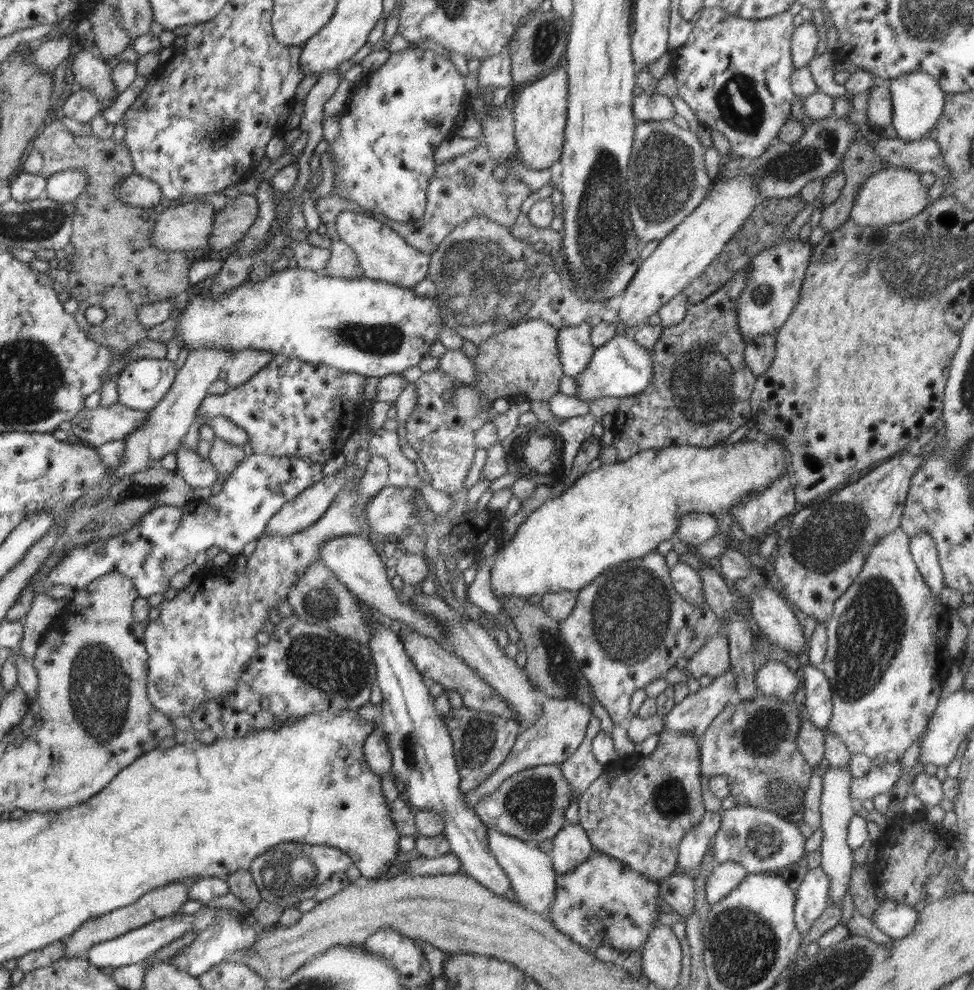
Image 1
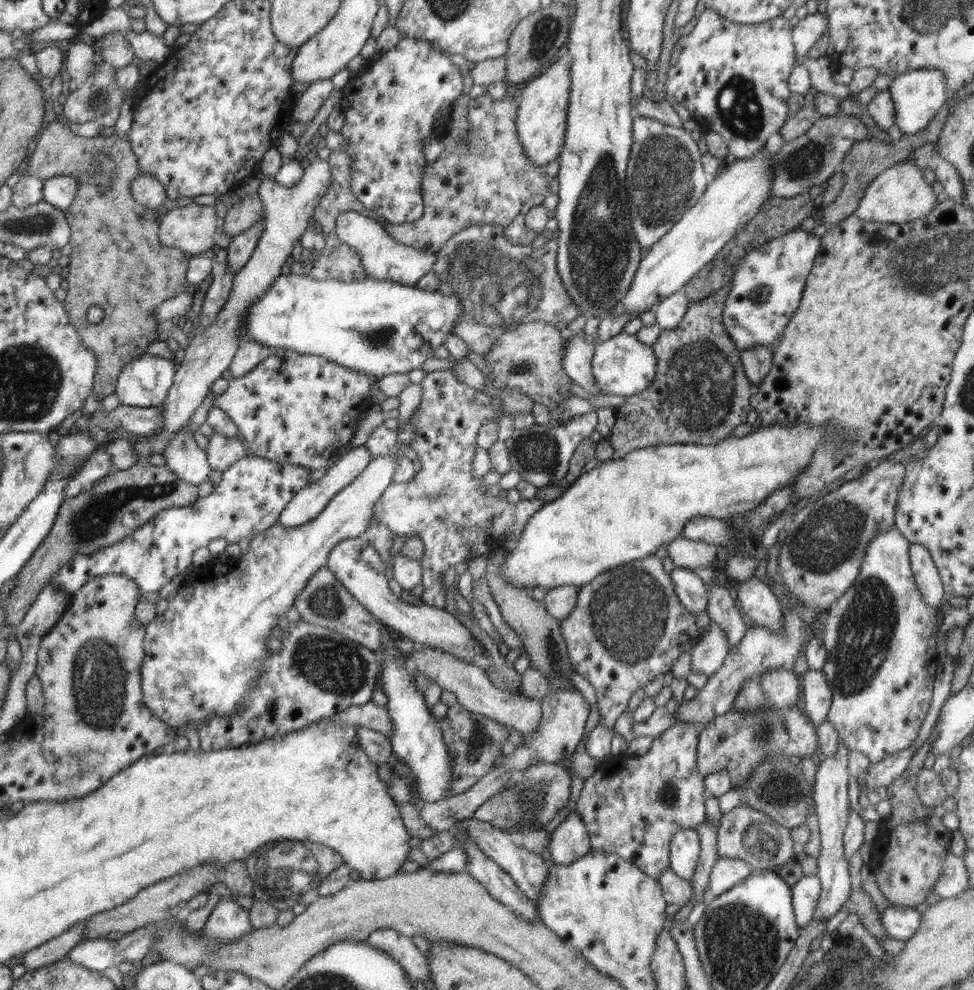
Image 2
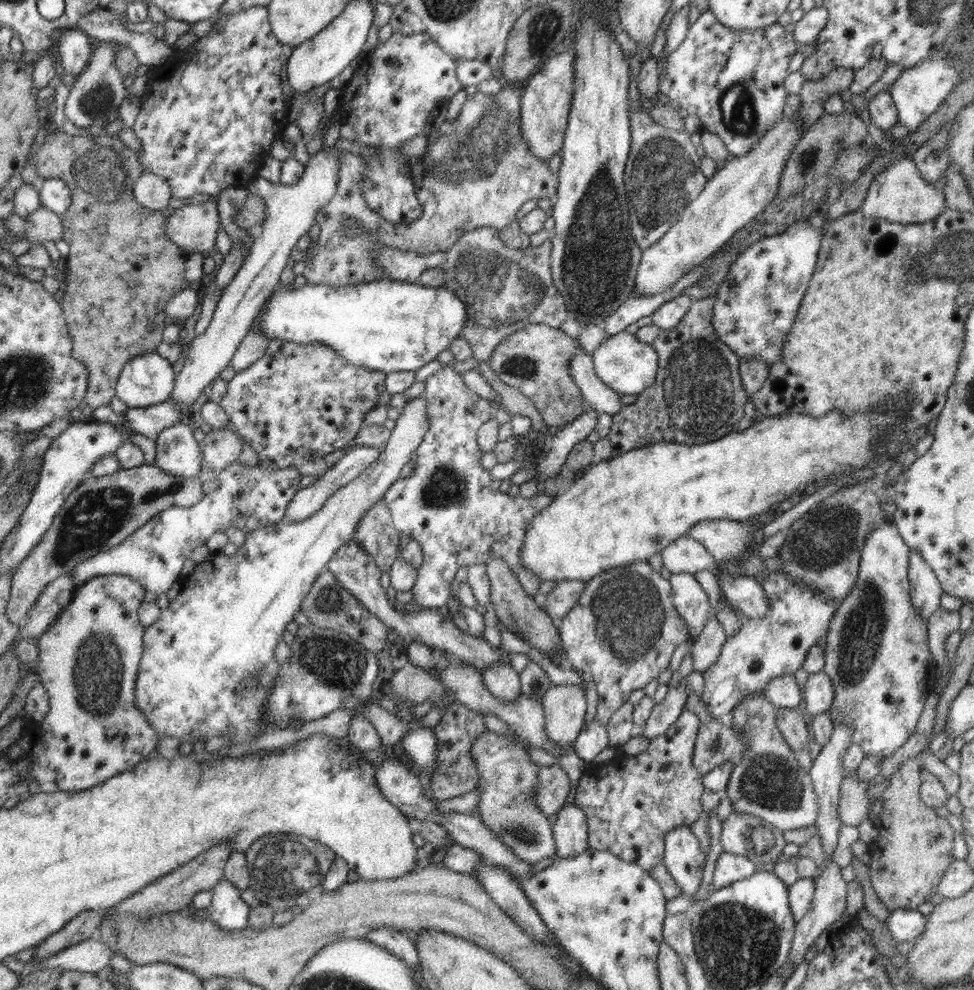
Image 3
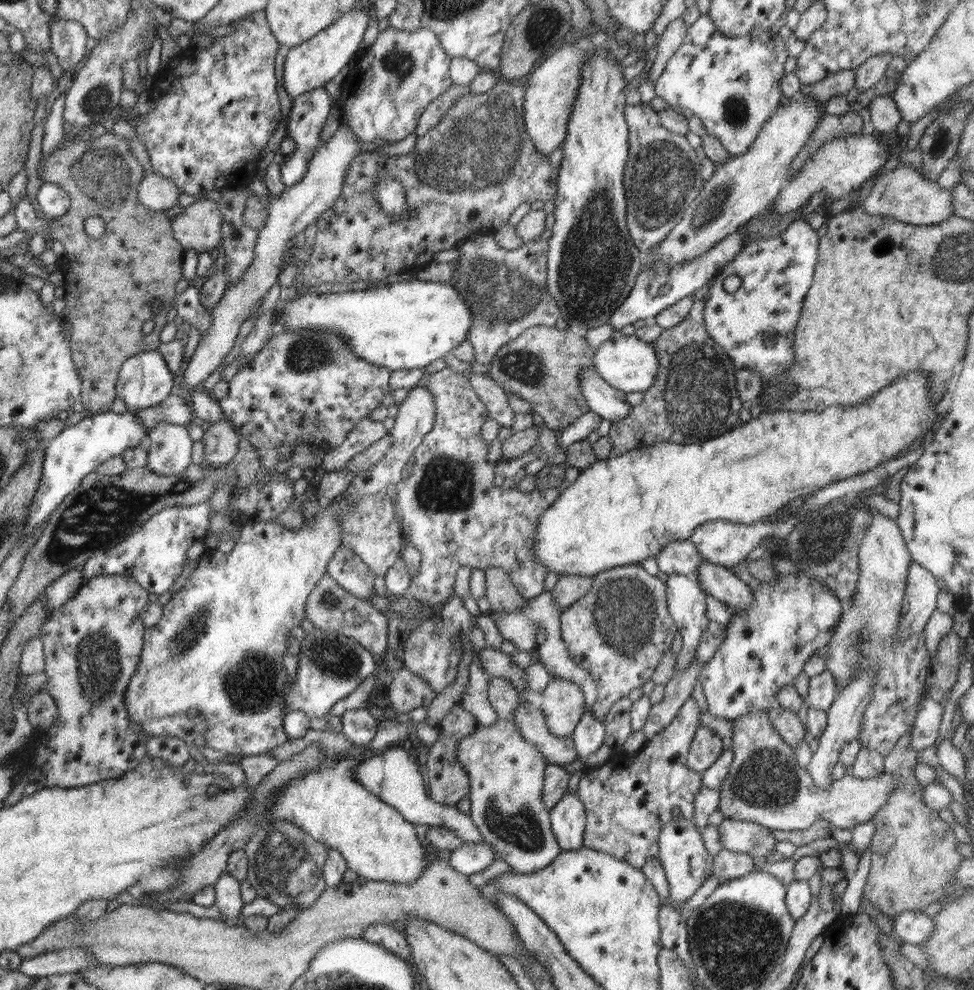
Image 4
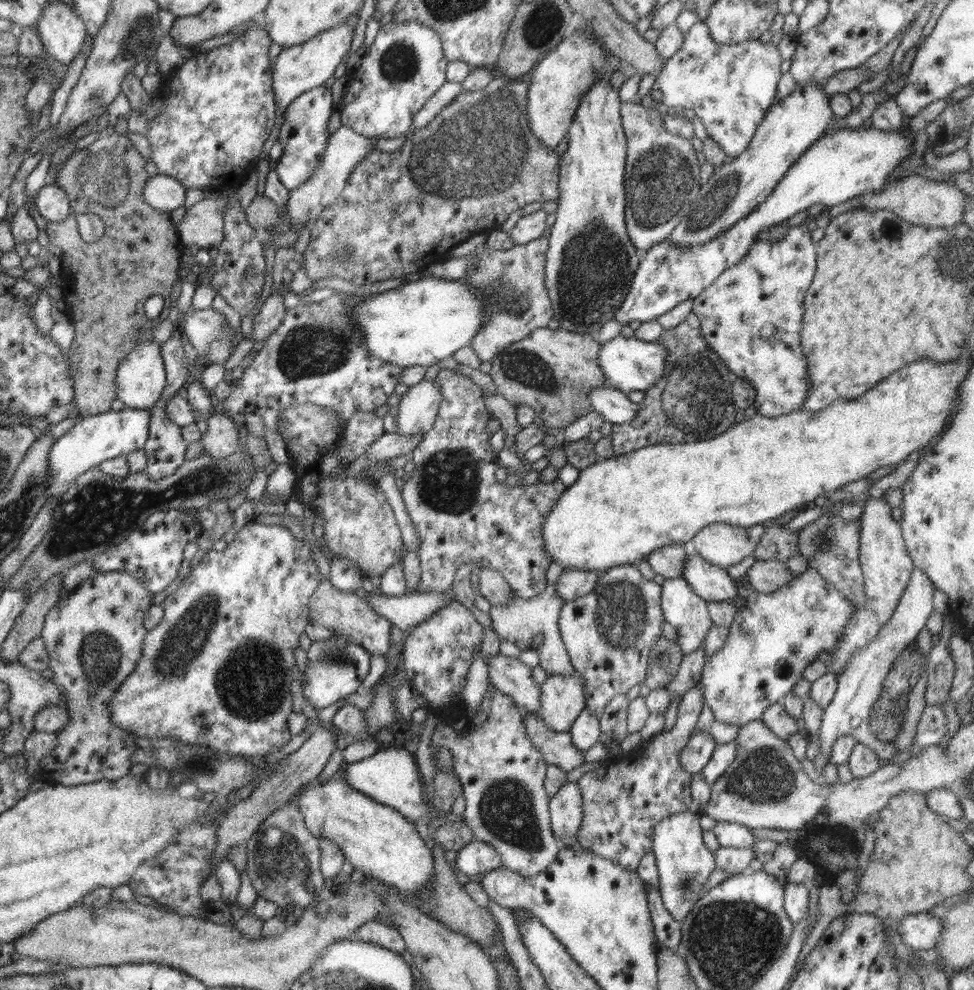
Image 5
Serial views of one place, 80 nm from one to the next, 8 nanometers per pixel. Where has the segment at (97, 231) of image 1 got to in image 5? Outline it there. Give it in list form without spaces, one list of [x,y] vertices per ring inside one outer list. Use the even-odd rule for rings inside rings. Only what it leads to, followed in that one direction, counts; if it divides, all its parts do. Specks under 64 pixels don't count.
[[[120,129],[118,131],[115,131],[111,135],[104,133],[99,139],[96,140],[96,142],[90,144],[90,146],[88,146],[87,148],[80,150],[80,152],[74,151],[73,154],[67,158],[66,162],[61,165],[60,170],[57,171],[57,175],[53,183],[67,194],[70,204],[70,218],[67,218],[60,223],[48,223],[45,231],[47,232],[48,240],[51,243],[51,247],[54,249],[60,248],[60,251],[58,251],[61,258],[61,272],[59,277],[61,277],[62,283],[60,284],[59,292],[61,293],[62,298],[66,300],[66,304],[69,308],[69,321],[72,325],[74,325],[75,328],[75,337],[70,349],[68,350],[68,356],[71,362],[72,372],[74,372],[73,383],[75,388],[76,401],[76,409],[74,410],[74,412],[79,414],[81,417],[101,414],[103,412],[108,412],[111,410],[112,401],[117,397],[115,376],[120,361],[139,342],[154,339],[154,337],[152,336],[152,330],[154,327],[158,326],[160,322],[164,322],[164,320],[167,319],[171,303],[170,296],[172,296],[172,290],[175,282],[179,279],[180,266],[182,263],[180,258],[180,249],[182,247],[182,244],[179,240],[176,226],[174,226],[171,220],[171,214],[156,210],[152,208],[152,206],[148,206],[148,204],[144,202],[144,198],[142,198],[142,191],[144,191],[144,185],[146,185],[146,181],[148,181],[148,178],[149,176],[147,174],[147,171],[145,170],[144,158],[139,154],[138,150],[136,150],[134,144],[132,144],[130,139],[126,137],[126,134],[123,134],[122,130]],[[88,213],[99,216],[106,225],[103,237],[93,243],[88,243],[81,239],[80,233],[78,233],[77,222],[73,219],[78,214]],[[151,296],[163,296],[163,299],[165,300],[164,308],[162,309],[159,316],[156,318],[148,318],[144,313],[144,303]],[[137,332],[142,332],[142,335],[140,335],[140,337],[136,337],[136,335],[134,334],[136,334]]]

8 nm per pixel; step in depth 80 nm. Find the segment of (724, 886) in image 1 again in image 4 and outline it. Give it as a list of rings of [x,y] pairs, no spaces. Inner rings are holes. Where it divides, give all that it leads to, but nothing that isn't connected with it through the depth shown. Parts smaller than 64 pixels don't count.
[[[722,849],[713,856],[713,874],[720,882],[740,878],[755,870],[755,860],[746,853],[732,852]]]

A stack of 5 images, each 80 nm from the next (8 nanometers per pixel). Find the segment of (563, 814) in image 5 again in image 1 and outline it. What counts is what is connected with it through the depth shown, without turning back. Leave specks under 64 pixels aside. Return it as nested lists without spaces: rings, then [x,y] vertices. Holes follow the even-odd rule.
[[[580,823],[562,827],[552,839],[549,852],[557,875],[565,875],[596,852]]]

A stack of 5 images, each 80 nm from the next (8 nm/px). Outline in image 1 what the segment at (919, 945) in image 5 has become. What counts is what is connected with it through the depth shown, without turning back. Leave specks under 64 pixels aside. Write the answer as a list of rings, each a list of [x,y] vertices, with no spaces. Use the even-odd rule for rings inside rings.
[[[886,899],[880,901],[872,922],[890,938],[900,939],[915,930],[918,919],[919,912],[910,905]]]

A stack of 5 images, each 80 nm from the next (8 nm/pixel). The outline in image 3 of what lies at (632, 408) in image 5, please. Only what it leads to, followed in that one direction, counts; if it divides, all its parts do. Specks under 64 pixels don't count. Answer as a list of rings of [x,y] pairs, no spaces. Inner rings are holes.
[[[581,348],[572,359],[570,370],[583,400],[587,400],[596,413],[603,412],[612,416],[623,407],[620,395],[606,386],[595,373],[590,352]]]

